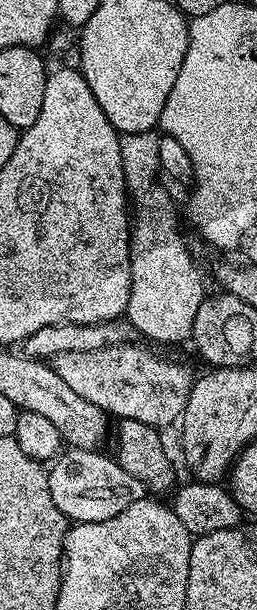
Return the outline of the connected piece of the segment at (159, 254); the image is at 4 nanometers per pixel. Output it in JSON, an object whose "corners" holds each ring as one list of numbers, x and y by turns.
{"corners":[[156,132,124,134,121,137,123,155,123,175,125,192,129,195,131,206,131,228,129,231,129,266,131,267,131,295,125,308,132,332,142,333,144,340,158,341,161,345,177,345,180,341,188,342,193,336,195,315,199,312,199,303,207,296,205,285,201,282,201,273,193,262,193,257,185,247,181,235,181,225,177,222,177,209,173,206,173,197,157,182,161,173,159,163,159,143,161,137]]}

